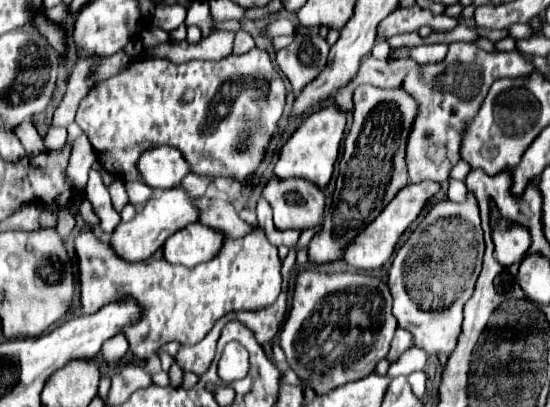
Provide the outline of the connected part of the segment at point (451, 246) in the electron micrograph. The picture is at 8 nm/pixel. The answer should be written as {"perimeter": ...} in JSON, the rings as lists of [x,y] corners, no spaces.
{"perimeter":[[[468,191],[462,203],[454,203],[450,199],[436,201],[426,217],[416,225],[410,233],[406,243],[396,251],[392,267],[388,271],[388,287],[394,297],[394,317],[398,325],[412,333],[414,347],[426,351],[426,355],[450,355],[458,343],[458,331],[462,331],[462,309],[464,303],[472,297],[476,279],[482,269],[482,255],[484,255],[484,237],[480,227],[480,211],[478,201]]]}

